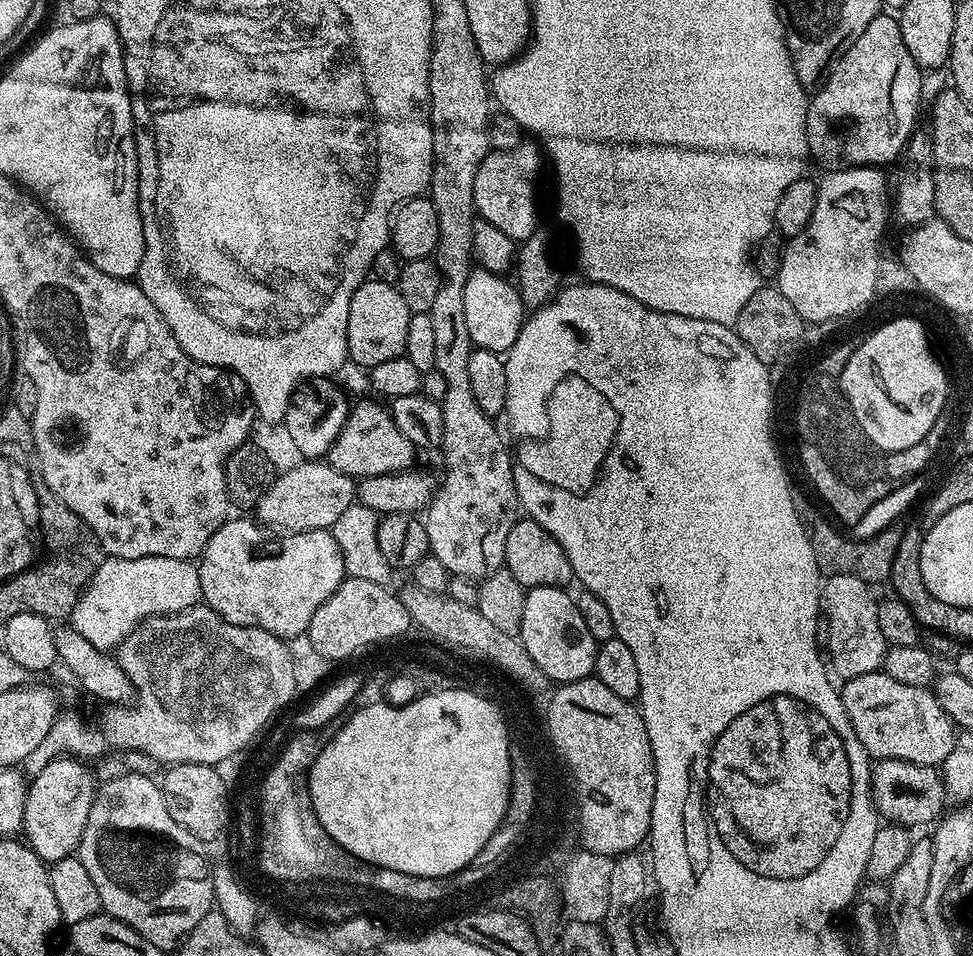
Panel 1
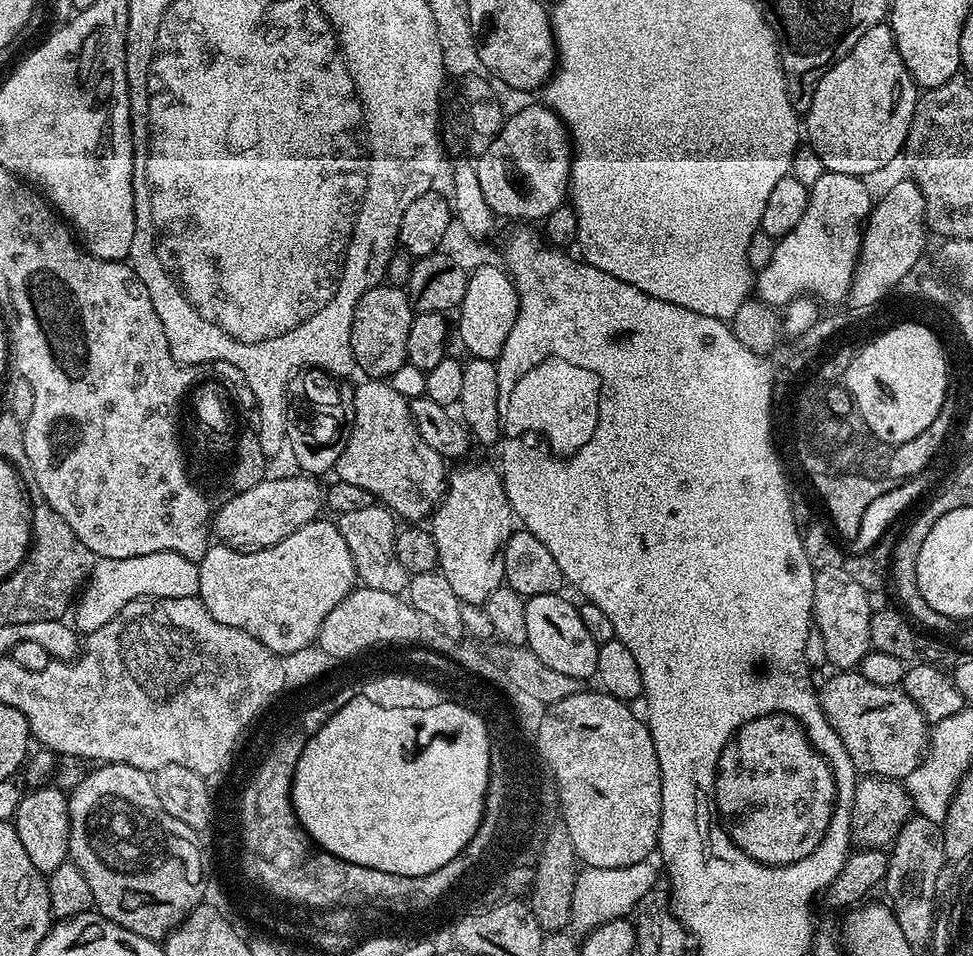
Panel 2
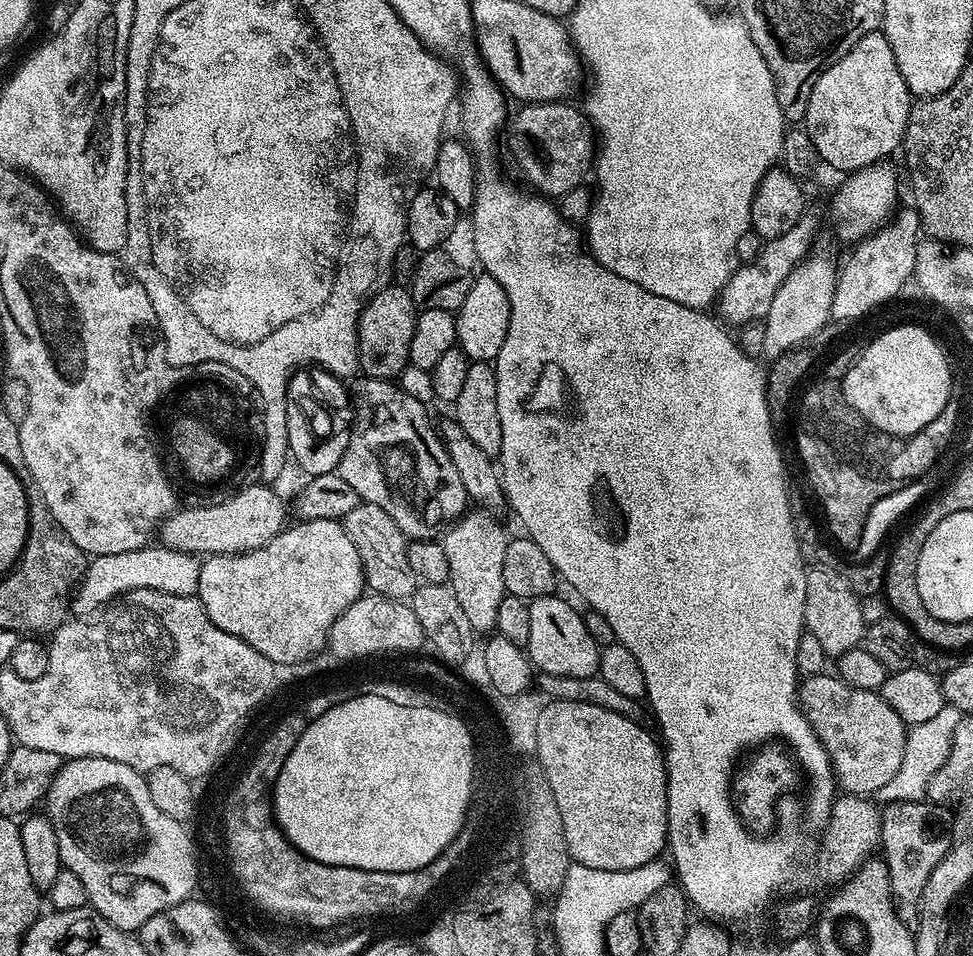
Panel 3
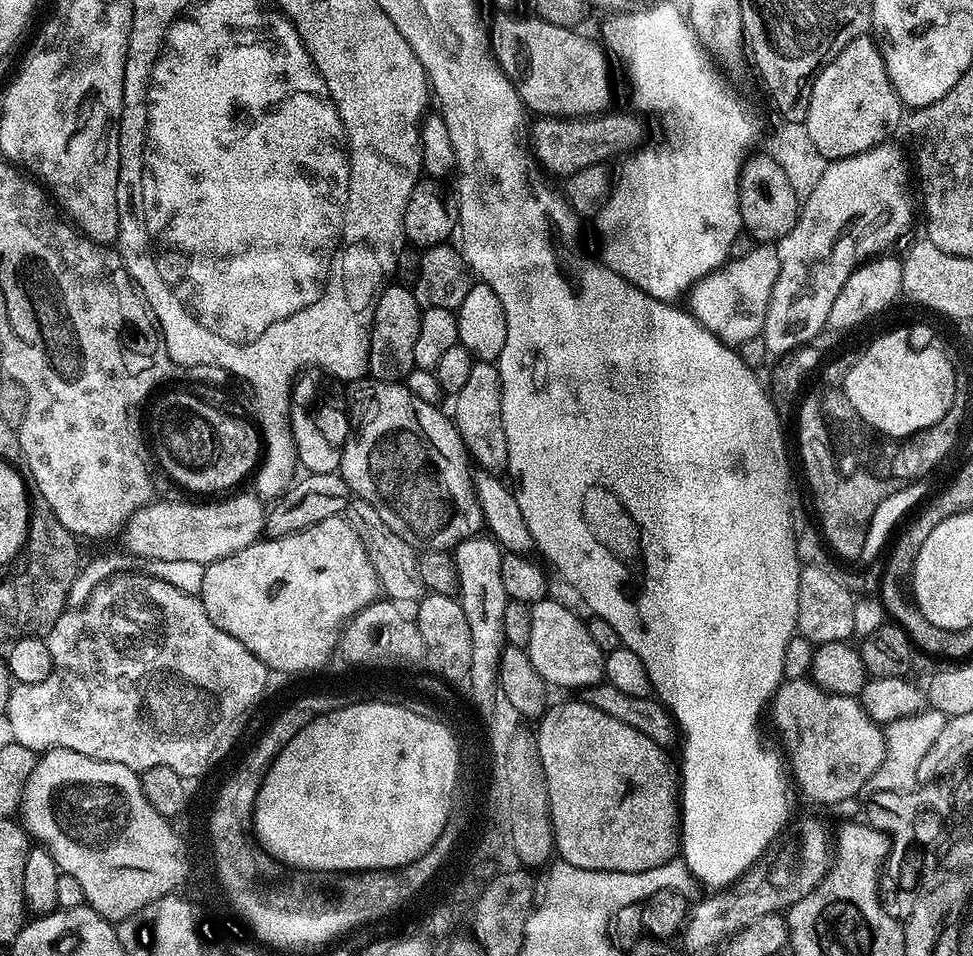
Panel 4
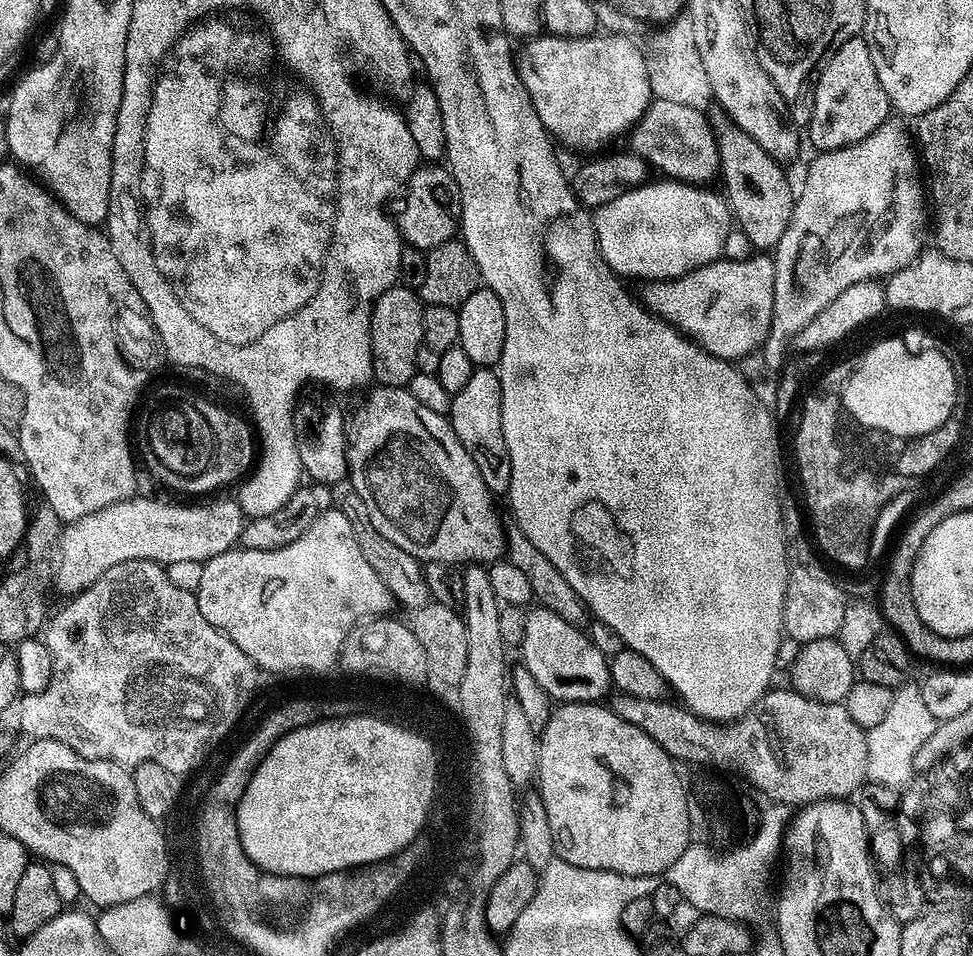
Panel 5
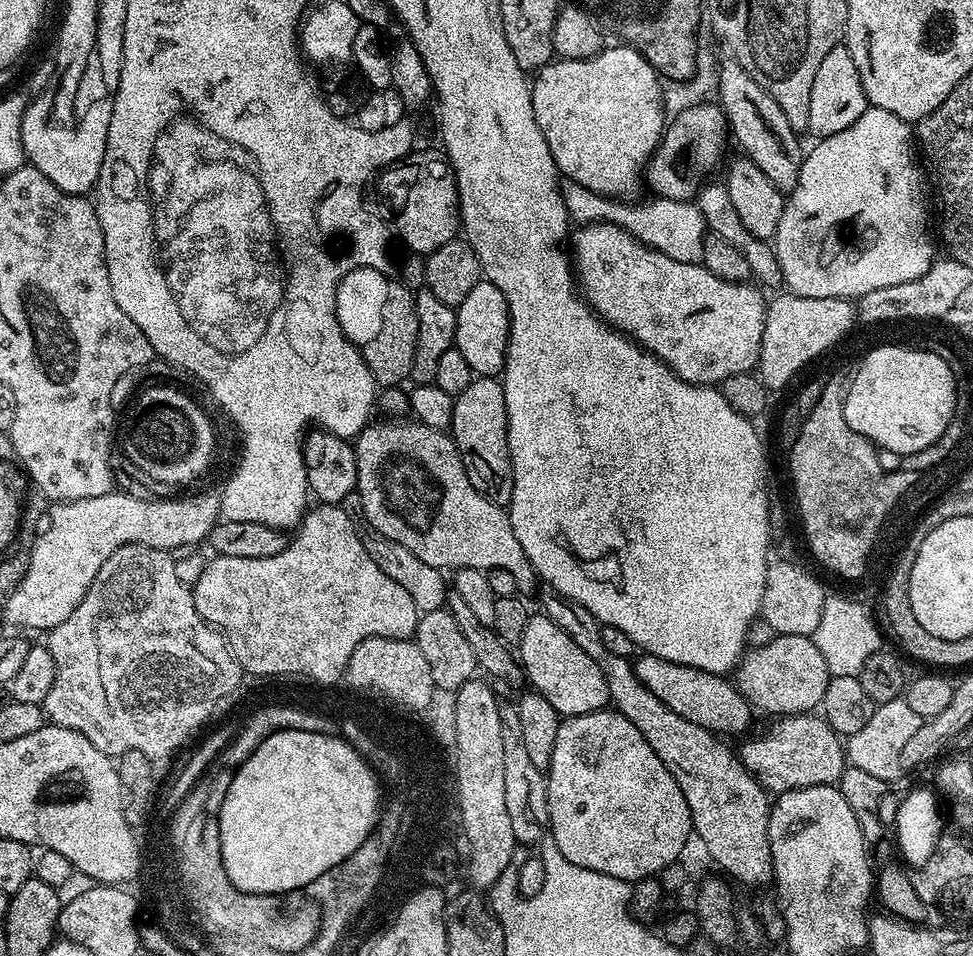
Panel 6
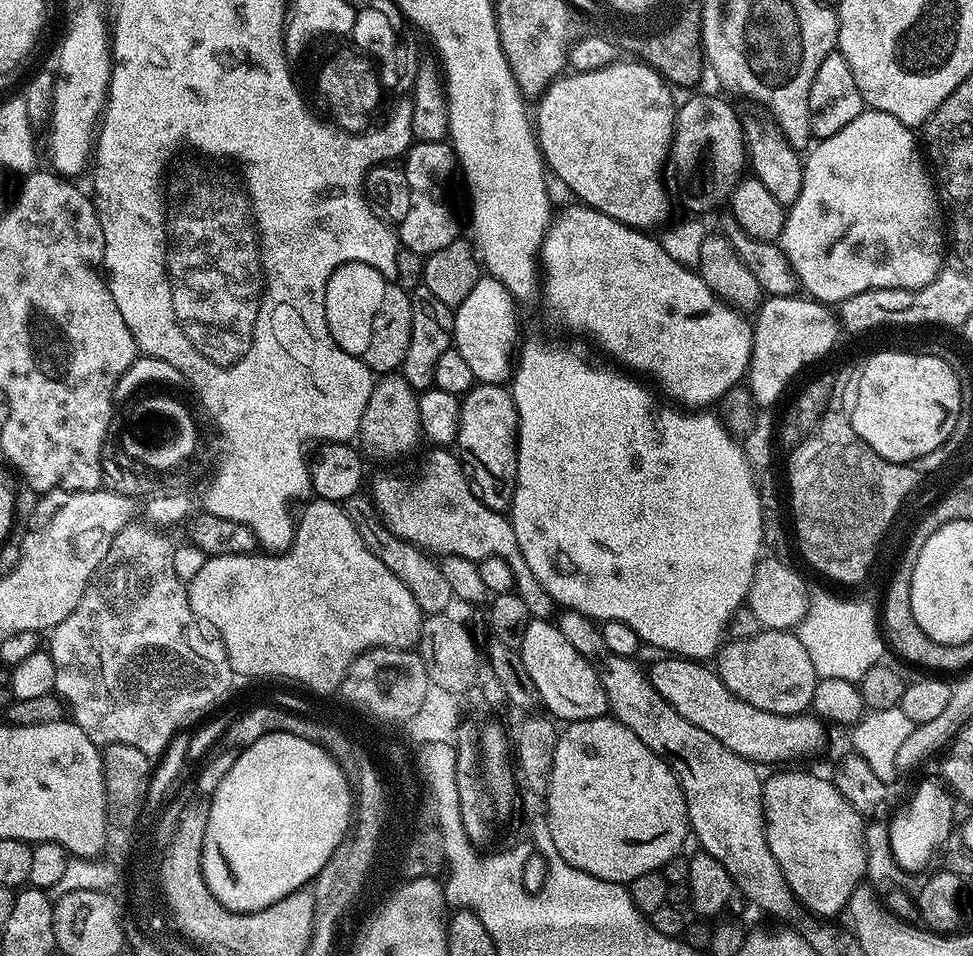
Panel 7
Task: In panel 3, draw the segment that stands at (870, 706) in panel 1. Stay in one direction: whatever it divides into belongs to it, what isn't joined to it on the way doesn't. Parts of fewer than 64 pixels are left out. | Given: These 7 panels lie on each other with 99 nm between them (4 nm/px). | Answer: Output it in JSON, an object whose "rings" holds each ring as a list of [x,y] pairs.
{"rings":[[[839,675],[812,676],[801,683],[798,688],[798,703],[801,712],[810,722],[814,730],[819,747],[824,749],[828,762],[832,765],[833,777],[845,793],[855,793],[857,796],[867,797],[875,794],[880,787],[885,786],[898,773],[904,758],[909,729],[904,719],[880,696],[879,691],[871,692],[850,686]]]}

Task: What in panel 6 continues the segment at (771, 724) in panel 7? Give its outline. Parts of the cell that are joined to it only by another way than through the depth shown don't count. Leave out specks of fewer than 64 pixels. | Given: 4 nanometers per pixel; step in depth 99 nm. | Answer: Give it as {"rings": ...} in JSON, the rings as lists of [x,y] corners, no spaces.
{"rings":[[[654,654],[637,655],[634,667],[638,682],[642,682],[642,686],[646,686],[650,694],[662,698],[662,702],[666,702],[666,706],[670,706],[674,714],[682,714],[682,718],[686,718],[691,724],[725,737],[736,736],[747,730],[750,705],[731,679],[682,666],[678,662],[666,662],[666,658],[658,658]]]}

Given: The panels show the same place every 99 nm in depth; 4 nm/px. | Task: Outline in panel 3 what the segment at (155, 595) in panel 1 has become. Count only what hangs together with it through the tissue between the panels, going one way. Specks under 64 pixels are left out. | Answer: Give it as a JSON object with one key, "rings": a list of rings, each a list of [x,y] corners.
{"rings":[[[149,546],[130,550],[126,554],[95,557],[84,571],[84,579],[80,581],[70,601],[71,611],[77,617],[88,618],[99,613],[102,606],[111,604],[117,596],[143,588],[162,590],[179,596],[196,596],[200,590],[201,563],[199,555],[178,552],[163,546]]]}

